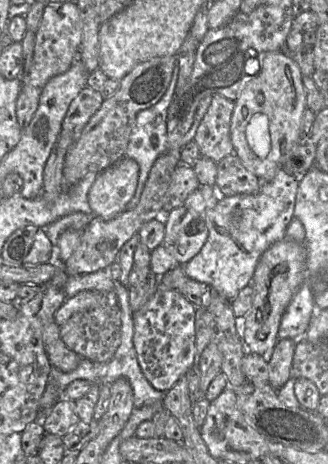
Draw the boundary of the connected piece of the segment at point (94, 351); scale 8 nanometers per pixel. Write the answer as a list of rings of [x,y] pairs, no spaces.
[[[115,287],[112,290],[97,293],[97,303],[75,312],[59,327],[59,334],[67,348],[81,358],[104,363],[113,358],[121,341],[121,308]]]

